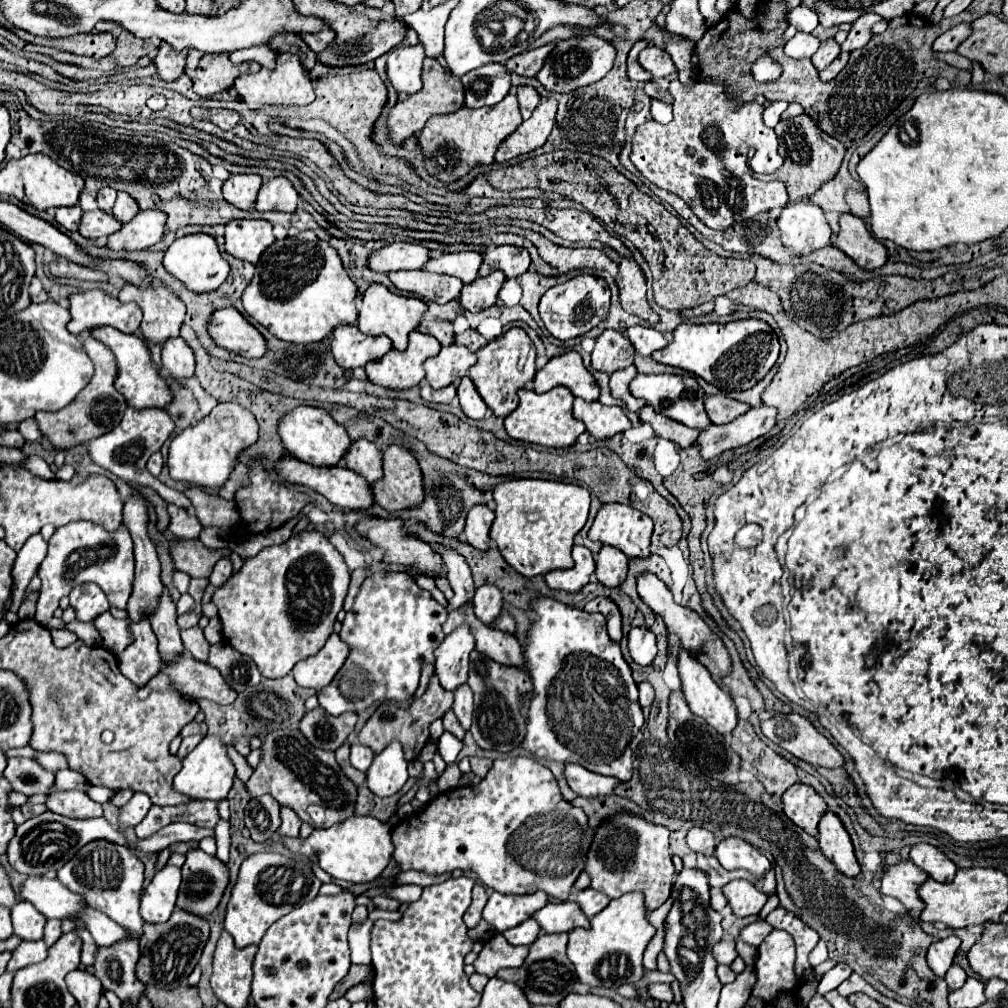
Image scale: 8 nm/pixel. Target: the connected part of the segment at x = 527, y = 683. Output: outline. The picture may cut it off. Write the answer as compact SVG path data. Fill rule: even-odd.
M473 650L471 664L469 664L469 682L475 694L475 712L473 712L473 724L471 734L475 742L485 750L499 750L499 752L511 752L521 744L525 738L525 720L519 712L519 694L531 692L533 684L521 668L505 668L503 664L497 664L489 660L489 656Z

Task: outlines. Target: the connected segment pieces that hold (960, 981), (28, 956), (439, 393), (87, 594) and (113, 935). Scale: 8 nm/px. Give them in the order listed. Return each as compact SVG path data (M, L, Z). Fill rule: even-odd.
M953 964L953 966L947 970L945 980L947 980L947 984L949 984L949 988L951 988L951 990L957 990L957 988L961 988L961 986L965 984L967 974L965 974L965 970L963 970L963 968L959 968L957 964Z
M43 940L37 942L21 942L15 950L13 950L13 958L7 964L9 972L17 972L19 968L25 968L29 964L41 962L47 958L47 946Z
M449 384L449 388L431 390L431 394L429 394L429 402L443 402L443 404L449 404L455 396L457 396L457 388Z
M79 584L69 594L69 600L77 612L77 620L81 622L91 622L95 616L111 608L107 596L97 588L97 584Z
M85 904L85 912L81 912L81 920L79 920L93 936L93 940L99 946L109 946L115 944L117 940L121 940L123 936L129 934L129 930L121 928L117 922L113 922L109 916L105 916L103 912L97 912L95 908Z

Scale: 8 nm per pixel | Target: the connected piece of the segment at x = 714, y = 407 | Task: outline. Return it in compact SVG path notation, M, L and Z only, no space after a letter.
M709 396L705 400L705 410L713 424L727 424L729 420L735 420L745 414L749 410L749 404L727 396Z

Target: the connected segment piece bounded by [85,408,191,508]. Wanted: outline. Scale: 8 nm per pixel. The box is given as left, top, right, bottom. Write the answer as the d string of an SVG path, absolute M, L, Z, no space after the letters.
M127 408L123 420L117 424L117 428L113 428L111 432L107 432L105 436L99 436L95 440L89 440L85 446L89 450L89 456L93 462L97 462L99 466L103 466L105 470L111 470L117 478L125 480L125 482L135 482L135 484L141 484L141 486L149 486L153 488L163 500L167 502L173 502L181 508L187 508L191 502L185 494L177 492L177 490L171 490L167 488L165 484L161 484L157 478L153 478L145 464L149 460L151 454L159 452L161 446L165 444L165 440L173 434L175 430L175 422L169 414L167 408L143 408L143 410L137 410L137 408Z

